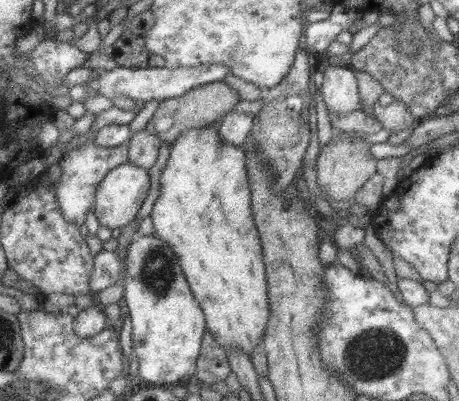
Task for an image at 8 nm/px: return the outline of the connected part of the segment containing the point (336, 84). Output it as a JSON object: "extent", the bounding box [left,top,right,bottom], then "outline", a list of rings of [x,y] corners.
{"extent":[321,62,361,115],"outline":[[[331,62],[324,71],[321,95],[331,113],[345,115],[355,109],[361,110],[361,94],[356,71],[342,63]]]}

